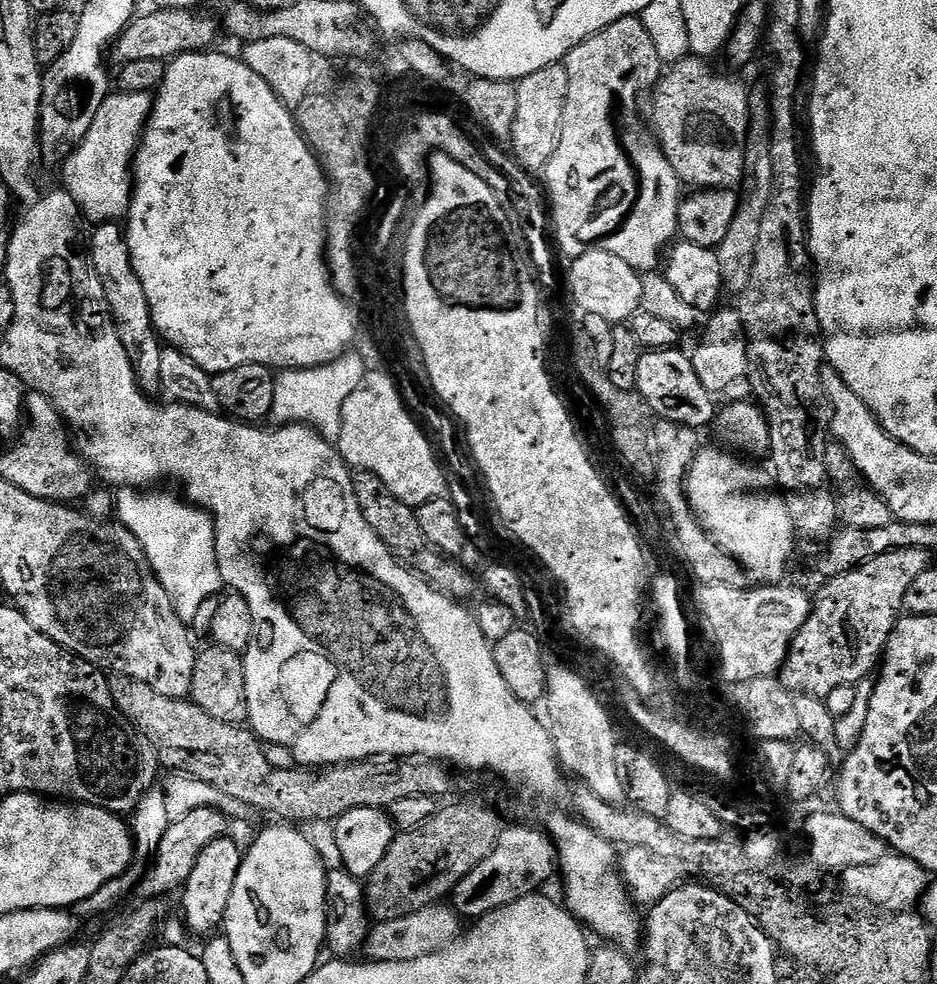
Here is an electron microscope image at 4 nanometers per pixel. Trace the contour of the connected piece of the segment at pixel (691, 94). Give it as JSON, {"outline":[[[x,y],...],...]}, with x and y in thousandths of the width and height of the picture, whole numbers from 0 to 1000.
{"outline":[[[746,59],[718,64],[700,84],[691,125],[700,129],[704,151],[726,179],[727,188],[739,193],[785,193],[794,186],[799,90],[781,77],[764,77],[758,65]]]}

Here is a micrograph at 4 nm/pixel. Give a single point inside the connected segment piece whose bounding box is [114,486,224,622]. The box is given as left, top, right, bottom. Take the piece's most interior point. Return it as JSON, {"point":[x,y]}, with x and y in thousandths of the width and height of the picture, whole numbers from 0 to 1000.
{"point":[191,549]}

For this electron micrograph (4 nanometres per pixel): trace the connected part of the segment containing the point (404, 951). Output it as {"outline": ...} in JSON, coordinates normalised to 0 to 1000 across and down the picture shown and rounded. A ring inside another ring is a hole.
{"outline":[[[477,918],[460,919],[450,925],[442,925],[442,929],[433,929],[433,933],[416,933],[398,938],[393,947],[393,956],[386,964],[387,971],[396,979],[403,978],[442,978],[442,974],[455,974],[455,970],[463,970],[469,963],[474,963],[488,951],[492,950],[492,932],[487,930],[487,924]]]}

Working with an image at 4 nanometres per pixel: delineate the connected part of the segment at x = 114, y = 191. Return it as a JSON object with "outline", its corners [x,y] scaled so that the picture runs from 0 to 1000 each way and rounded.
{"outline":[[[121,92],[109,104],[92,140],[67,164],[66,190],[81,202],[84,218],[95,224],[95,229],[118,228],[136,221],[141,204],[141,169],[149,139],[162,115],[163,99],[159,95],[139,96]]]}

